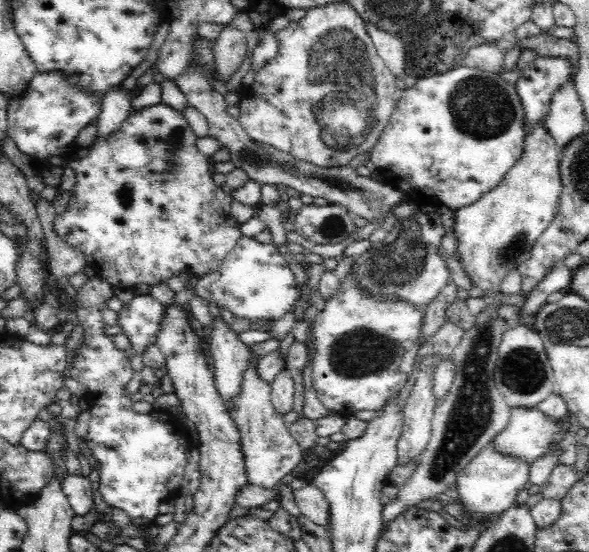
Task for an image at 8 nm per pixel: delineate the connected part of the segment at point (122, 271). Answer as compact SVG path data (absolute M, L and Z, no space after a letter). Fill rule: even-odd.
M158 103L152 106L143 107L140 110L133 111L121 123L121 126L108 137L103 137L97 142L93 142L89 148L89 154L85 158L72 156L72 160L67 166L75 171L77 184L71 194L71 200L61 216L56 214L56 220L53 228L66 244L72 248L77 248L85 254L88 267L95 270L95 274L101 279L105 279L111 287L120 289L130 289L134 291L137 284L145 283L148 286L155 286L166 282L172 276L180 272L189 272L193 276L203 276L209 272L216 271L223 264L223 260L235 248L235 244L242 238L240 225L236 223L231 215L231 206L233 204L230 194L225 194L221 186L215 184L212 180L212 161L211 158L204 156L195 146L197 137L189 126L187 119L183 116L182 111L175 110L168 104Z

